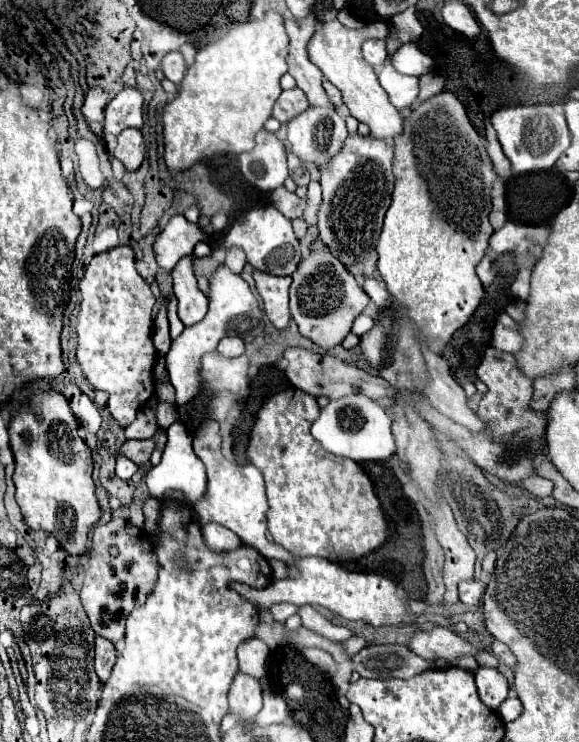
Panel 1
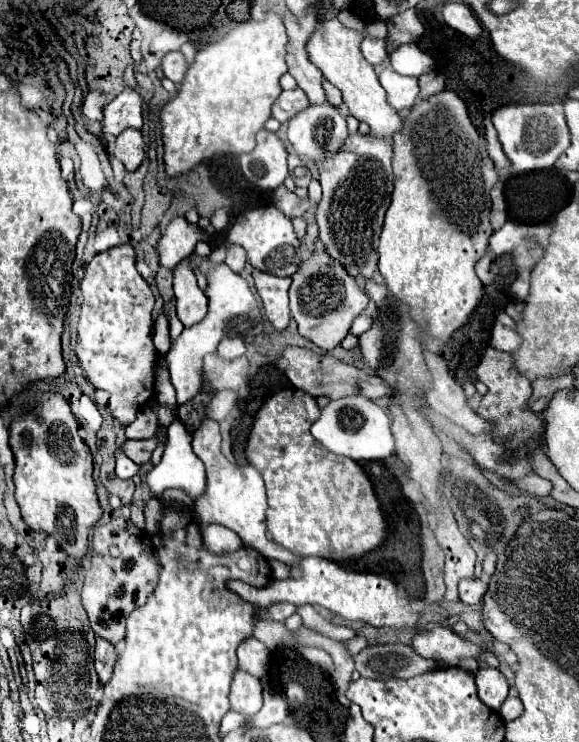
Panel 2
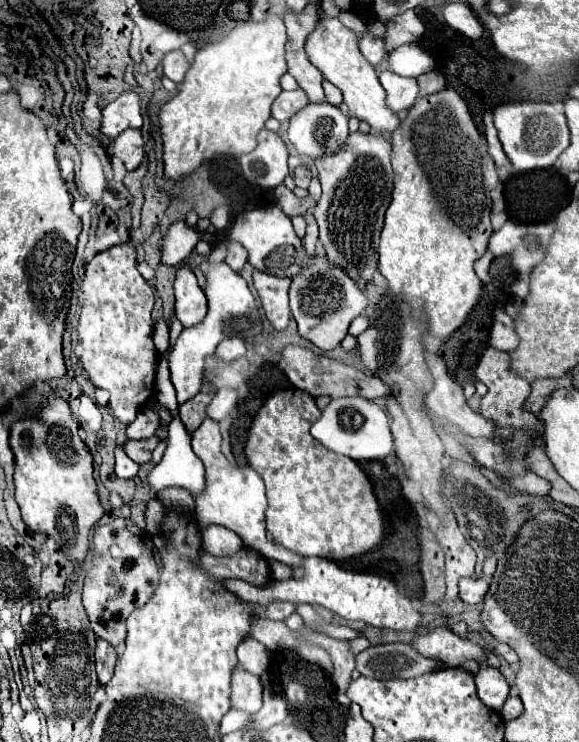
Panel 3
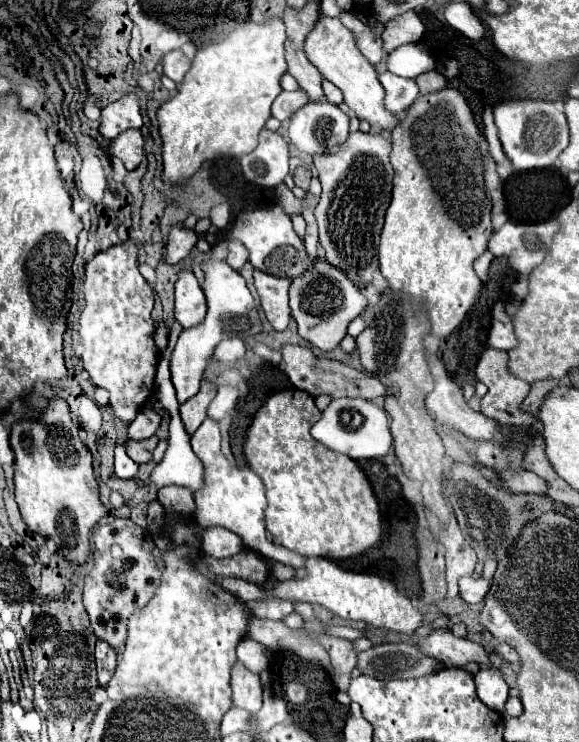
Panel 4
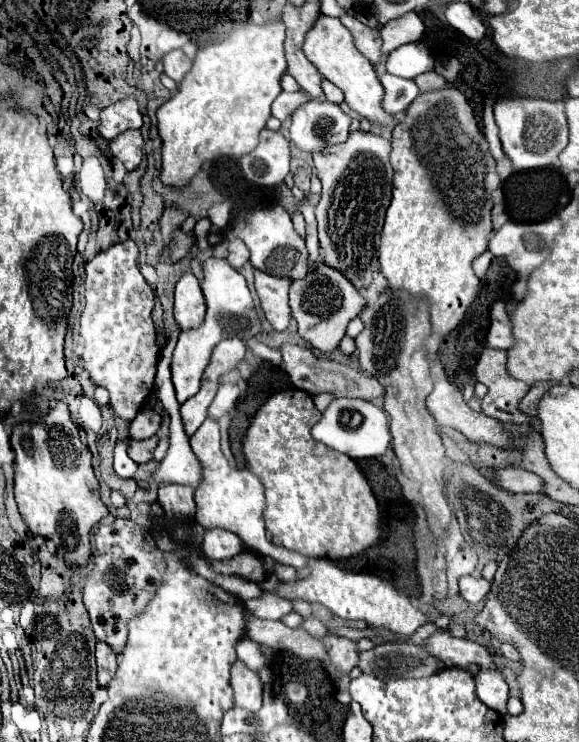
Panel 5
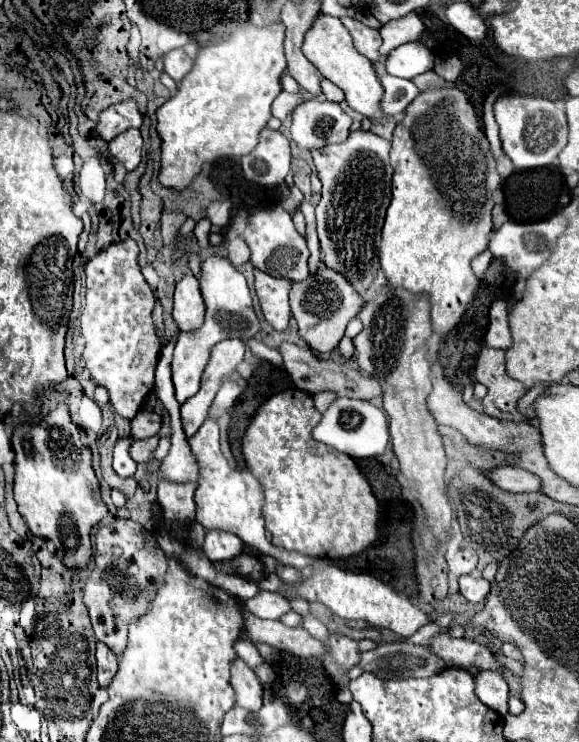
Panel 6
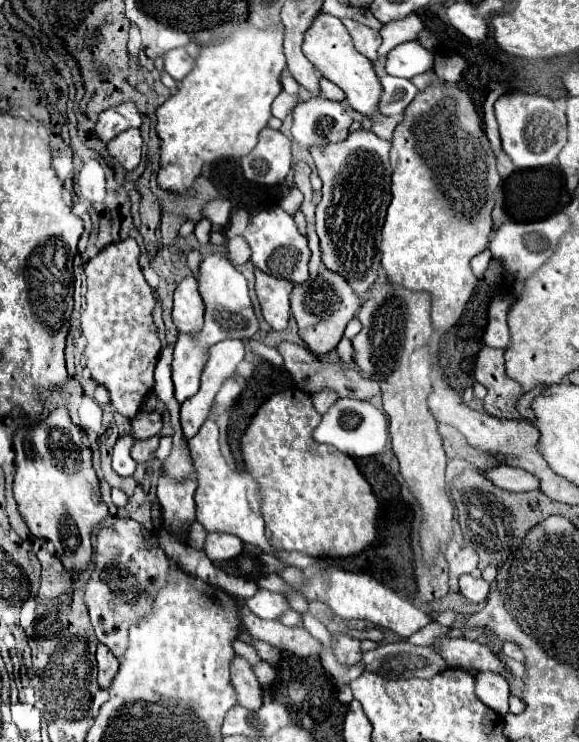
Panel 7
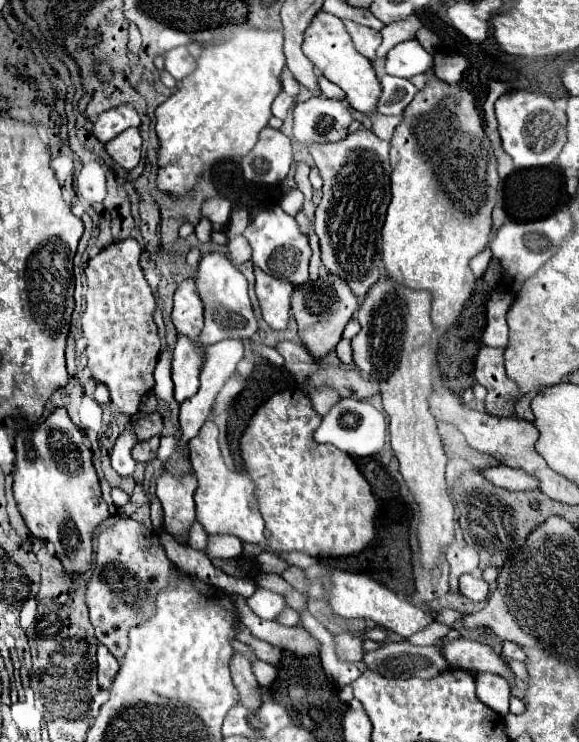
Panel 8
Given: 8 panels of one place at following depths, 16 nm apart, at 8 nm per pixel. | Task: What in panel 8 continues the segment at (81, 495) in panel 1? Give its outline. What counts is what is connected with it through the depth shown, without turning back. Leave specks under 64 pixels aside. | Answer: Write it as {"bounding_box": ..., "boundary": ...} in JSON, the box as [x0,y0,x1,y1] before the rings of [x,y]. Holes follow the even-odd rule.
{"bounding_box":[14,406,110,574],"boundary":[[[64,406],[52,410],[40,428],[18,430],[14,438],[16,452],[16,472],[14,472],[14,500],[18,510],[36,538],[48,540],[56,548],[56,556],[62,560],[62,566],[68,574],[86,572],[92,562],[92,532],[102,524],[110,512],[100,494],[100,482],[92,466],[92,452],[82,440],[82,430],[70,420]]]}

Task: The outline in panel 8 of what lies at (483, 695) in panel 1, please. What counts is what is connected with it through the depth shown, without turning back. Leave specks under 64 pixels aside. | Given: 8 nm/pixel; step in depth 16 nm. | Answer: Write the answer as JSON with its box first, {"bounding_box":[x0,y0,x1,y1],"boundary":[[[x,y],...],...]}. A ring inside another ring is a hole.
{"bounding_box":[476,674,510,716],"boundary":[[[476,674],[476,696],[480,702],[484,702],[488,708],[498,712],[500,716],[508,714],[508,698],[510,698],[510,686],[508,682],[498,674]]]}

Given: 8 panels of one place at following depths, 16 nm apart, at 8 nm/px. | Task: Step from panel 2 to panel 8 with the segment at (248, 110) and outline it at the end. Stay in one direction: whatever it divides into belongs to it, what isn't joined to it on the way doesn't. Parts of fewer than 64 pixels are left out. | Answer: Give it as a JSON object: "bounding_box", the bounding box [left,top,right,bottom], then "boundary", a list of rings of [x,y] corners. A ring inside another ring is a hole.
{"bounding_box":[156,28,286,196],"boundary":[[[246,28],[236,32],[230,42],[202,48],[200,58],[196,60],[196,70],[188,74],[180,82],[180,88],[156,108],[156,134],[160,138],[160,150],[158,150],[160,168],[158,168],[156,184],[160,190],[170,192],[174,196],[184,196],[202,176],[206,166],[212,166],[220,160],[242,158],[256,146],[260,130],[268,124],[272,116],[270,104],[282,90],[280,72],[286,66],[282,40],[284,40],[282,28],[270,28],[270,30]]]}

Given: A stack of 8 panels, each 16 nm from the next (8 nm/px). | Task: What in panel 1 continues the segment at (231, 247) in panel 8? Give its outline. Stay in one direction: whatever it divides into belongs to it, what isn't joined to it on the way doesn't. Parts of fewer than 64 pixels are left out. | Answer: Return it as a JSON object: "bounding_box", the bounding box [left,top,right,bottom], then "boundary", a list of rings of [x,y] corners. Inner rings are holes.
{"bounding_box":[224,248,246,274],"boundary":[[[230,248],[230,250],[228,250],[228,254],[226,254],[224,264],[226,264],[232,272],[240,274],[240,272],[242,272],[242,268],[244,268],[244,264],[246,264],[246,256],[244,256],[244,252],[242,252],[240,248]]]}

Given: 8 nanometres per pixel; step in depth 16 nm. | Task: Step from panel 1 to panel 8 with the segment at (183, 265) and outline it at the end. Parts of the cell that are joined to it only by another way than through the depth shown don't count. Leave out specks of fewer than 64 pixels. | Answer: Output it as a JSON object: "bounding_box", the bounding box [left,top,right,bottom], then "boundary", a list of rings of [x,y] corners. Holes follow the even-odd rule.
{"bounding_box":[172,278,204,336],"boundary":[[[186,278],[174,292],[174,310],[172,310],[172,322],[178,330],[178,334],[198,336],[202,328],[202,316],[204,306],[196,292],[194,278]]]}

